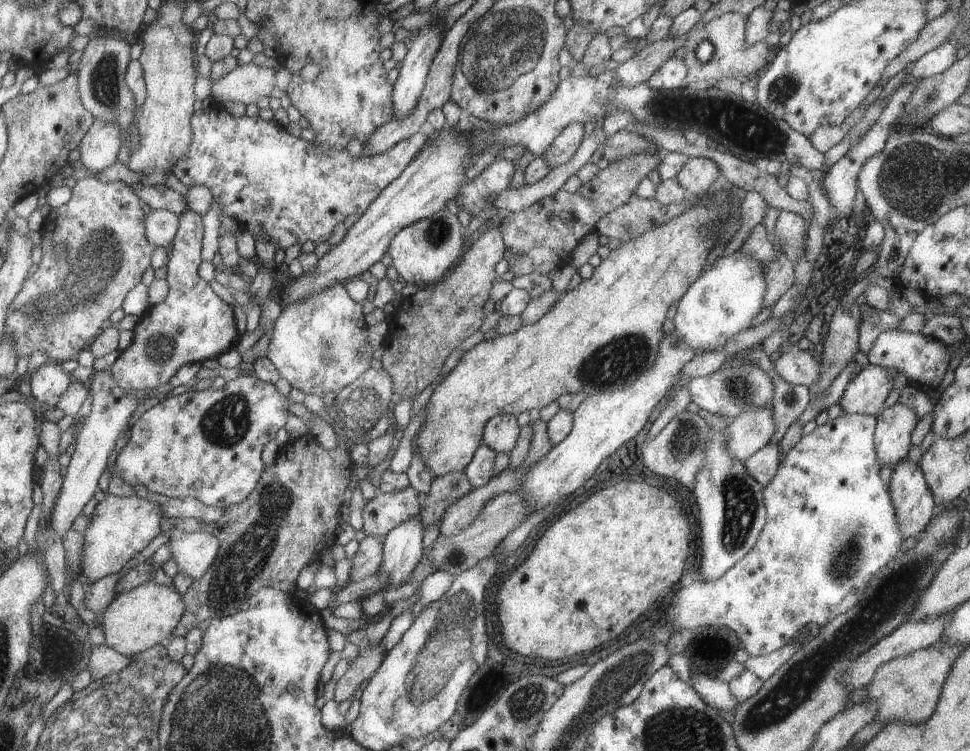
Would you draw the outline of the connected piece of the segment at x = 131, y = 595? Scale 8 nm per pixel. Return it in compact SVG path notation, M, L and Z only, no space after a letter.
M156 581L142 584L126 594L117 595L110 602L100 621L104 631L104 644L124 656L137 655L153 646L165 644L181 622L185 610L184 596L180 596L174 586L162 586Z

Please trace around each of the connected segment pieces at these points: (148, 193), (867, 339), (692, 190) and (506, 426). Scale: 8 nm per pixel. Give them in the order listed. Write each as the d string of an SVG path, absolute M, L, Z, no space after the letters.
M164 184L158 186L132 185L133 191L148 205L150 209L166 209L177 213L180 217L188 210L186 200L178 191L174 191Z
M861 302L861 320L858 331L858 347L864 354L868 355L876 338L884 331L897 329L901 324L902 318L890 310L878 310L870 307L868 303Z
M690 157L678 172L677 181L688 196L700 197L710 193L710 186L720 176L721 168L716 161L704 157Z
M514 415L494 416L492 420L486 423L484 444L496 453L509 453L517 446L518 432L521 432L521 430L518 428L518 422L516 422Z

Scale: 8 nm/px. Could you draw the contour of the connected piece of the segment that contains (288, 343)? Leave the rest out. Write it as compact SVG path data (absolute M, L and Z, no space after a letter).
M338 282L338 284L332 284L330 288L326 288L324 292L320 292L320 294L317 294L316 296L310 296L310 298L306 300L298 300L296 304L290 304L290 306L282 308L280 316L277 318L273 326L273 335L272 338L270 338L270 346L268 346L266 357L276 365L281 378L288 380L288 383L292 388L298 388L298 390L302 390L304 394L317 394L318 396L323 397L329 392L340 392L342 388L348 387L350 383L354 382L354 380L360 379L369 368L374 368L375 348L372 348L372 344L368 342L368 326L364 321L364 316L364 312L362 312L362 303L353 299L348 291L348 287L341 282Z

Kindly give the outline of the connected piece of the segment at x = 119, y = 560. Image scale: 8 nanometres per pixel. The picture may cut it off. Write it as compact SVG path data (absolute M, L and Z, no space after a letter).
M107 493L95 507L89 524L84 531L82 550L82 576L87 585L101 578L117 574L141 550L144 550L158 534L162 522L162 508L154 501L135 496L119 497Z

